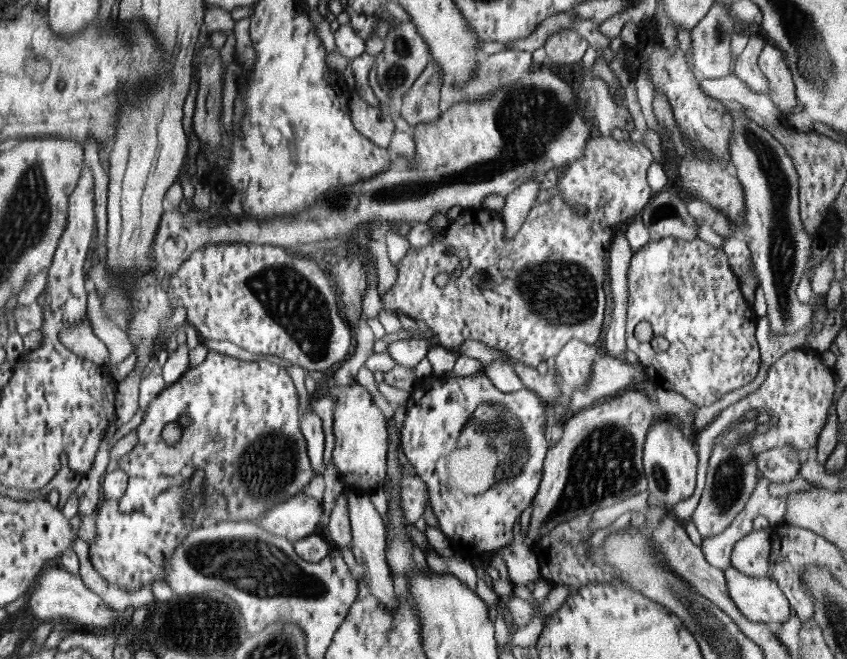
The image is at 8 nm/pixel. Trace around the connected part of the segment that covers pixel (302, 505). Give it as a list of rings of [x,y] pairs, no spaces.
[[[300,492],[294,498],[274,506],[254,522],[271,535],[295,543],[305,536],[320,533],[322,507],[322,502]]]

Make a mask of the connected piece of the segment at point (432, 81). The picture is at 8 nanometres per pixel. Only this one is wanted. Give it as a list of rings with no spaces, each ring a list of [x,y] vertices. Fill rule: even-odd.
[[[431,58],[411,89],[402,96],[401,116],[408,124],[413,126],[439,119],[438,102],[442,83],[443,74]]]

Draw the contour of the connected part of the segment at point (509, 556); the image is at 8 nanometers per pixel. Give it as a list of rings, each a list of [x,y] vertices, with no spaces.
[[[514,542],[502,547],[502,558],[511,583],[519,584],[522,593],[525,593],[528,582],[541,578],[537,554],[526,543]]]

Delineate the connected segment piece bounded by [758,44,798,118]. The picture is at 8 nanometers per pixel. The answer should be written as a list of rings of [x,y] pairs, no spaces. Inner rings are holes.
[[[764,45],[758,57],[758,66],[770,83],[771,101],[788,118],[790,110],[798,104],[792,73],[788,68],[785,54],[778,47]]]

